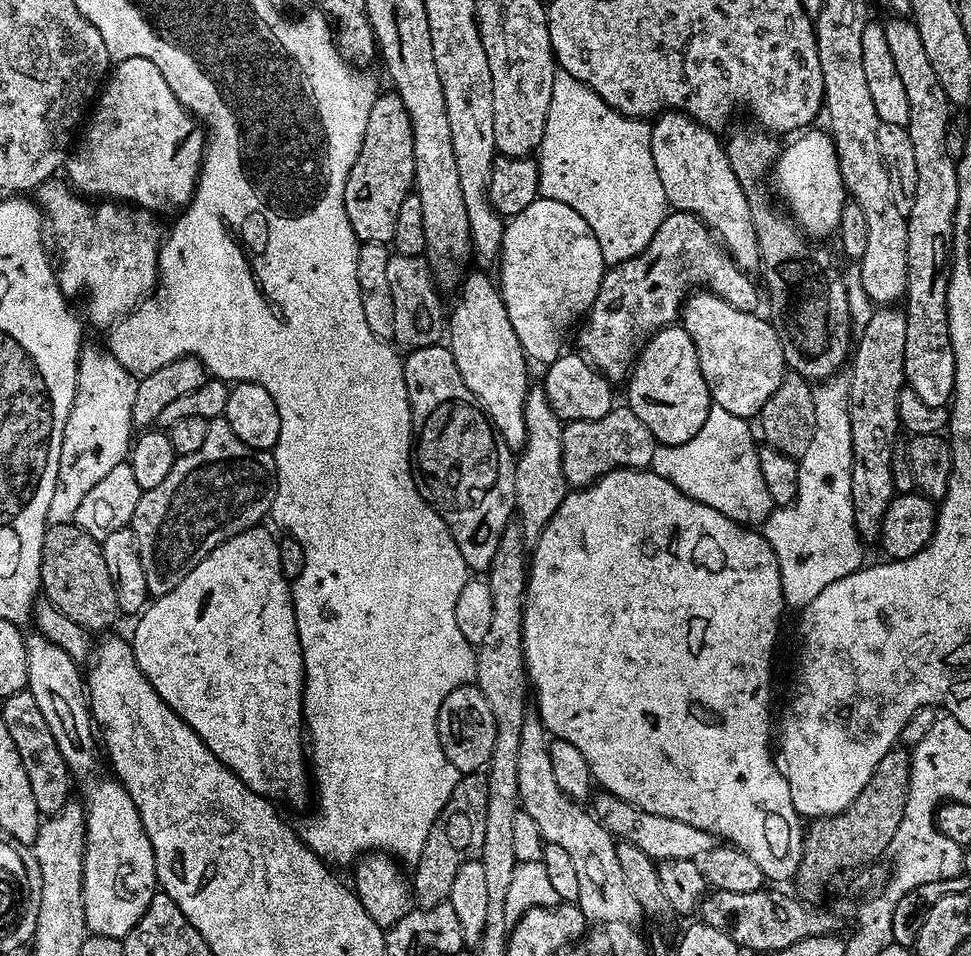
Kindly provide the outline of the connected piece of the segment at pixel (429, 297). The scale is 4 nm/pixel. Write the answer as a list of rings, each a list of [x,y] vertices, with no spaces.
[[[389,255],[386,275],[390,282],[390,298],[394,298],[394,334],[392,340],[401,349],[425,348],[441,343],[446,336],[446,308],[440,301],[436,277],[424,256]]]

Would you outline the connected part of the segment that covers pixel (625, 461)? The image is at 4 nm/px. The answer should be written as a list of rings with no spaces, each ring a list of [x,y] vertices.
[[[614,406],[610,414],[597,420],[570,420],[562,434],[562,470],[573,489],[587,488],[619,468],[647,469],[654,458],[656,439],[646,430],[646,422],[627,406]]]

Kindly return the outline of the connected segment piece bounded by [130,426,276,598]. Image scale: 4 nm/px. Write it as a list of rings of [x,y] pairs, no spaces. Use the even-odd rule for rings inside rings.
[[[209,426],[206,430],[206,439],[199,450],[194,450],[194,454],[186,454],[185,456],[177,456],[174,466],[170,470],[170,474],[166,474],[164,481],[158,486],[141,491],[138,506],[134,506],[134,514],[132,515],[131,530],[134,538],[138,542],[138,554],[142,558],[142,570],[146,570],[146,590],[149,597],[165,596],[170,594],[170,590],[174,590],[174,586],[178,586],[178,582],[182,582],[182,578],[186,578],[186,574],[190,574],[190,570],[194,570],[194,566],[198,566],[198,562],[202,562],[202,558],[206,558],[206,554],[210,554],[210,550],[214,550],[224,540],[229,540],[234,534],[244,532],[248,528],[255,528],[261,523],[260,520],[269,515],[272,511],[272,499],[276,493],[276,463],[272,457],[271,451],[263,452],[257,448],[246,446],[246,442],[242,442],[233,432],[228,431],[227,427],[220,426],[220,429]]]

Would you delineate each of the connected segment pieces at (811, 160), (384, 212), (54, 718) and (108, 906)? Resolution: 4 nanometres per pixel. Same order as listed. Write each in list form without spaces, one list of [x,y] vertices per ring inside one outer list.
[[[816,130],[801,131],[793,144],[783,145],[780,157],[776,159],[774,188],[783,207],[800,225],[800,231],[809,238],[820,238],[816,236],[828,236],[831,232],[833,235],[839,229],[846,193],[836,144],[827,131],[812,131]]]
[[[395,91],[377,95],[374,106],[370,106],[370,122],[366,122],[366,138],[362,138],[362,150],[358,150],[358,158],[350,170],[350,178],[346,178],[346,194],[344,205],[346,206],[346,218],[350,218],[350,226],[354,230],[357,240],[365,244],[388,244],[394,238],[394,225],[398,222],[398,206],[402,206],[407,196],[413,191],[414,181],[414,146],[412,145],[412,123],[406,114],[406,106],[402,106],[402,98],[398,98]]]
[[[29,635],[24,645],[28,675],[26,690],[42,709],[42,715],[50,726],[50,734],[54,734],[54,742],[58,742],[58,750],[62,750],[62,758],[66,758],[69,772],[77,777],[88,776],[96,768],[98,736],[94,731],[94,721],[88,707],[86,680],[82,675],[82,668],[80,672],[81,665],[72,660],[70,654],[62,650],[62,646],[54,646],[42,635]]]
[[[115,778],[109,780],[88,780],[84,784],[84,865],[82,866],[82,906],[89,933],[93,936],[123,938],[146,914],[150,898],[158,891],[154,850],[150,838],[142,826],[142,818],[125,790]]]

